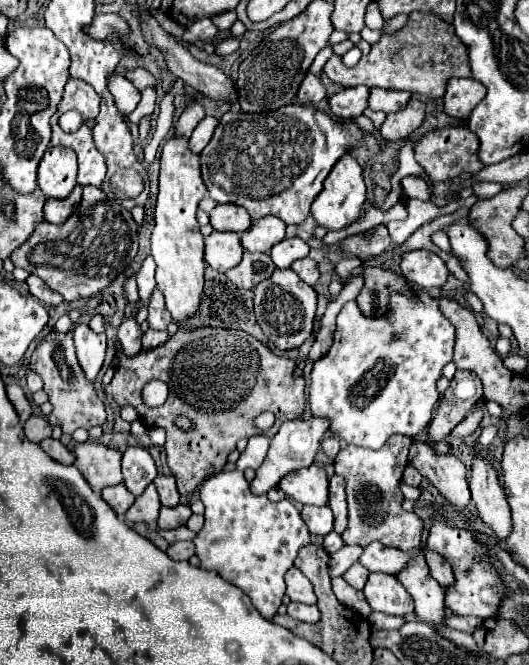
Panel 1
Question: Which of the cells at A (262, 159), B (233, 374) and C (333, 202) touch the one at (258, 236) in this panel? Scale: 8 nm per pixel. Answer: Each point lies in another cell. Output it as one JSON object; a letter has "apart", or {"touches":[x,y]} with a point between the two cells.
{"A":{"touches":[272,215]},"B":"apart","C":"apart"}

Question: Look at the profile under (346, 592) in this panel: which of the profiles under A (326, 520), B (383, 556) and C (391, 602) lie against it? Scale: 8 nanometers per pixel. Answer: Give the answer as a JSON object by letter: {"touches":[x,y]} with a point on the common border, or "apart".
{"A":"apart","B":"apart","C":{"touches":[366,601]}}

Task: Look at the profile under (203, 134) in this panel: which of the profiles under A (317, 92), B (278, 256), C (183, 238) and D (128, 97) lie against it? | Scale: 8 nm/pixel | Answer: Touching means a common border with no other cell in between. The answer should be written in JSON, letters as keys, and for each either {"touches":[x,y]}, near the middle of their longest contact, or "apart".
{"A":"apart","B":"apart","C":{"touches":[190,148]},"D":"apart"}

